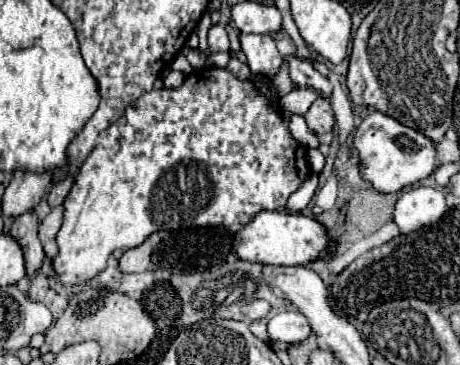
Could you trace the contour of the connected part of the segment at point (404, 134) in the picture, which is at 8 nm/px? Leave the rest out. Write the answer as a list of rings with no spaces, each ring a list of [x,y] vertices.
[[[374,111],[372,115],[364,117],[354,135],[354,147],[360,153],[362,177],[368,179],[374,189],[382,193],[396,193],[404,187],[410,187],[430,177],[442,163],[438,157],[438,147],[430,137],[424,137],[424,133],[412,127],[400,125],[400,121],[380,111]]]

